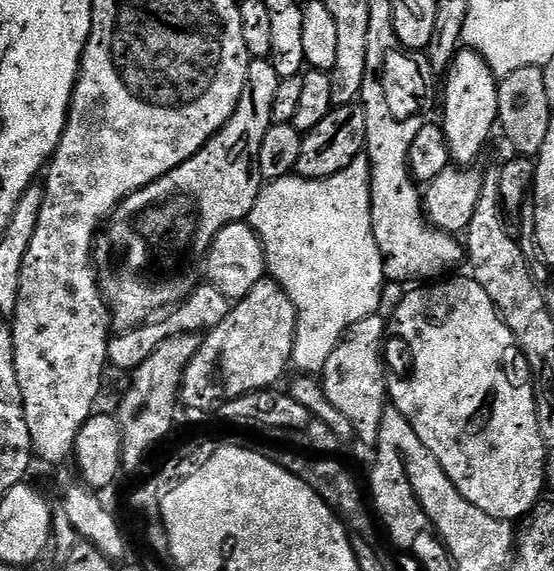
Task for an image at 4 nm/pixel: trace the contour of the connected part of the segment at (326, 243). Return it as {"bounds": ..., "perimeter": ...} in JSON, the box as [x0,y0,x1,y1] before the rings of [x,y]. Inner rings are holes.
{"bounds":[248,154,387,374],"perimeter":[[[365,154],[357,156],[344,170],[340,170],[328,178],[313,180],[312,178],[291,174],[279,180],[263,183],[256,202],[250,211],[248,223],[250,229],[260,238],[262,248],[266,251],[266,266],[269,275],[285,290],[288,298],[292,298],[292,306],[296,306],[298,311],[298,325],[294,335],[294,355],[292,357],[293,367],[295,369],[298,367],[297,371],[302,374],[321,373],[322,368],[328,362],[328,358],[332,358],[332,350],[336,350],[336,346],[342,341],[342,335],[356,322],[360,322],[360,318],[368,318],[379,311],[378,307],[382,304],[382,284],[387,283],[380,246],[376,246],[376,238],[372,234],[372,226],[370,225],[370,157]]]}

